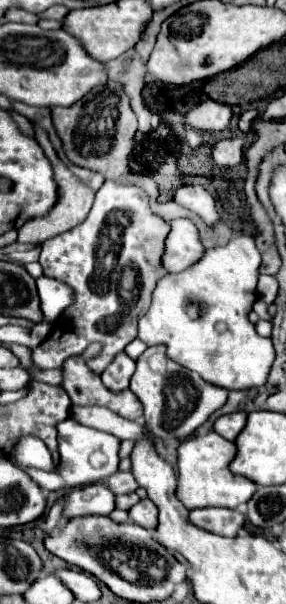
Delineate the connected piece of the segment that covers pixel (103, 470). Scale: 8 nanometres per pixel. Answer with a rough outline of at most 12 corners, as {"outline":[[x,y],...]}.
{"outline":[[72,417],[58,423],[60,467],[24,469],[44,491],[118,471],[120,439]]}

